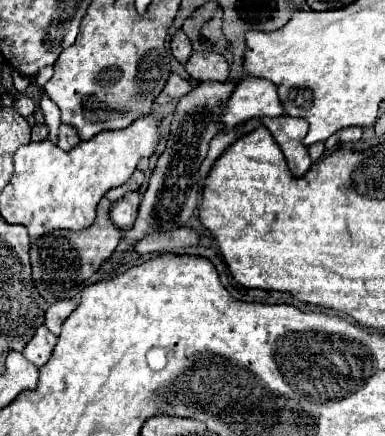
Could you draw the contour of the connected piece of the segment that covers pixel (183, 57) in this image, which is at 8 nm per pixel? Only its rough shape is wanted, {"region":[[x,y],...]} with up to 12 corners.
{"region":[[176,31],[172,55],[186,63],[192,55],[190,39]]}

